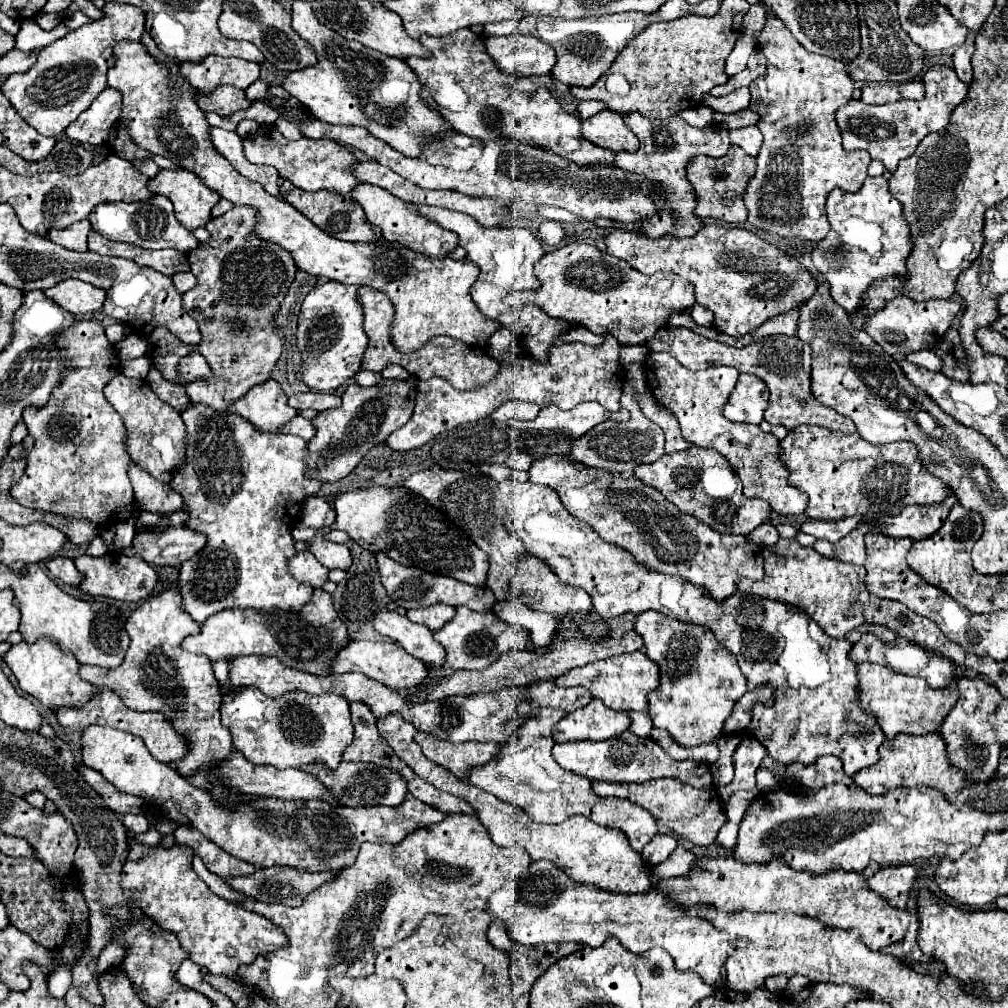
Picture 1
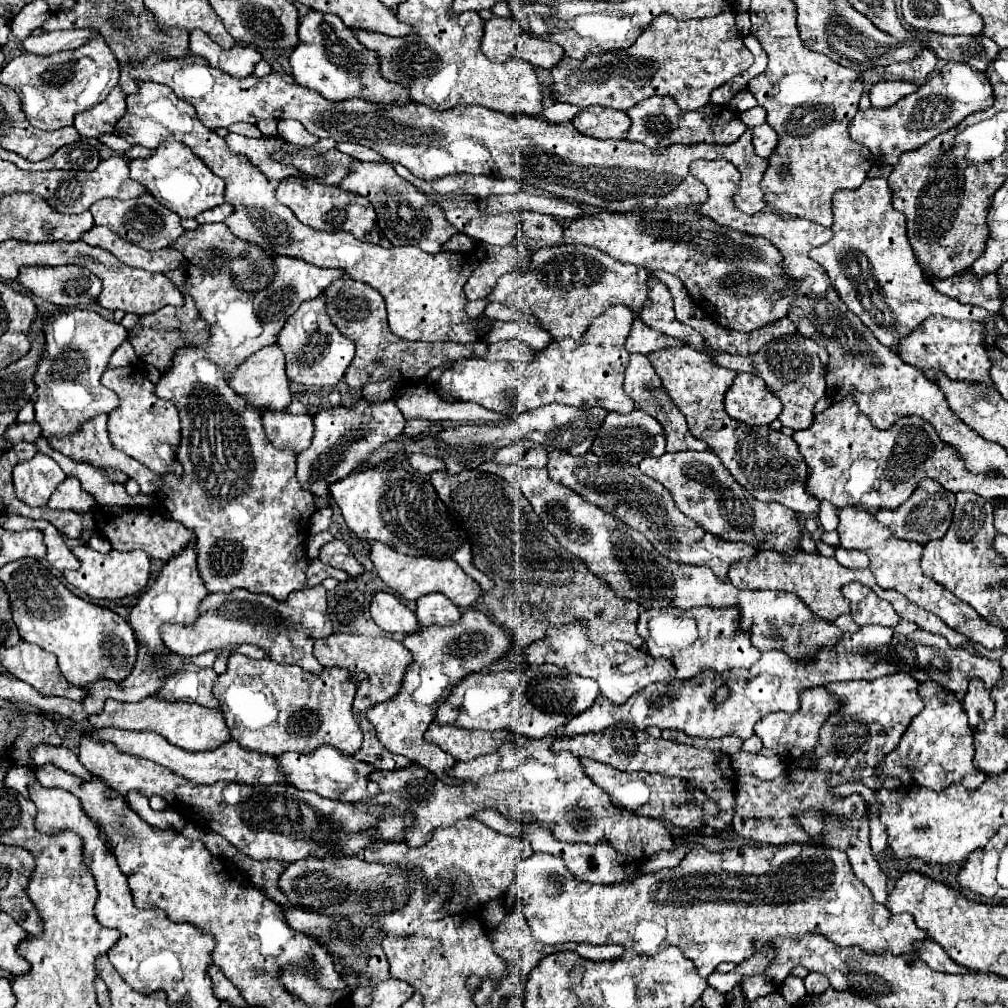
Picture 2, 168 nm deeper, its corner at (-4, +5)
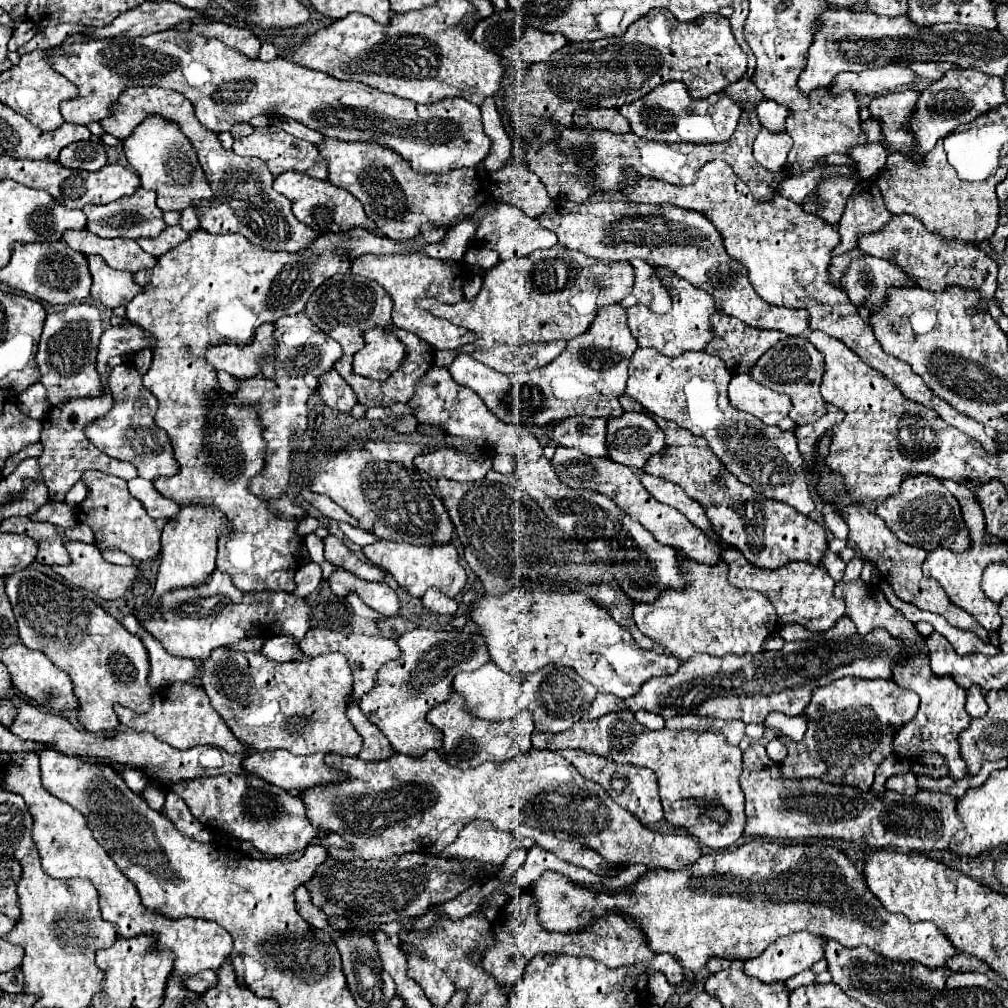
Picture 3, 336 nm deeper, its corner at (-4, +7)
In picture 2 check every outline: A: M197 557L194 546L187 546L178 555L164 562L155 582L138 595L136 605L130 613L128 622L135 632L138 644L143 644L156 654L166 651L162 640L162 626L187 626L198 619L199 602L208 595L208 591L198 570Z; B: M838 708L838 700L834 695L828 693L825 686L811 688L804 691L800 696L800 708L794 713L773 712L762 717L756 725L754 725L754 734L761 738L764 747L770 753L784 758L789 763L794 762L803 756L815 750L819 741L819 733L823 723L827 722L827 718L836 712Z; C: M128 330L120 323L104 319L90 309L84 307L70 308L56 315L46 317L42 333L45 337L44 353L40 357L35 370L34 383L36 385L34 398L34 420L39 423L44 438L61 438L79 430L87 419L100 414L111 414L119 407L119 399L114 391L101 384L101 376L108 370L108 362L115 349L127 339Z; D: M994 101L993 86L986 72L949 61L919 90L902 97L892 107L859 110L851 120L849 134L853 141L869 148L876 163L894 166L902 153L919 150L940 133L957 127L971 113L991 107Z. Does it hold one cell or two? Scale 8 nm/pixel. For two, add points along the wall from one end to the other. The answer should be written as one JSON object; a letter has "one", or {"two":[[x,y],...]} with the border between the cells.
{"A":"one","B":"one","C":"one","D":"one"}

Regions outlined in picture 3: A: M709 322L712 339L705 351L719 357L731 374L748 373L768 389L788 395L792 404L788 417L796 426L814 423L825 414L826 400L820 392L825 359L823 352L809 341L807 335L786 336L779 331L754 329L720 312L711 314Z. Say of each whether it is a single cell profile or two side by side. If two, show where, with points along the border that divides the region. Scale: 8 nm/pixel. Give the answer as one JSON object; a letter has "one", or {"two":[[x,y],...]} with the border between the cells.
{"A":{"two":[[783,335],[750,367],[750,373]]}}

